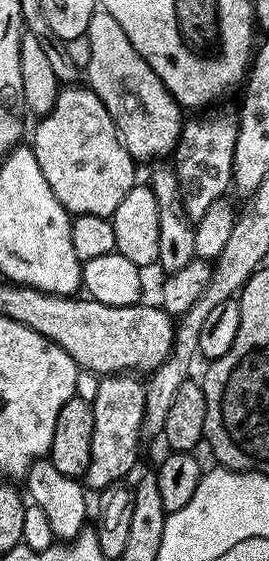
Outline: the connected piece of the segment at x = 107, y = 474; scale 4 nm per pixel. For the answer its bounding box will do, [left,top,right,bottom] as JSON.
[85,373,146,493]

